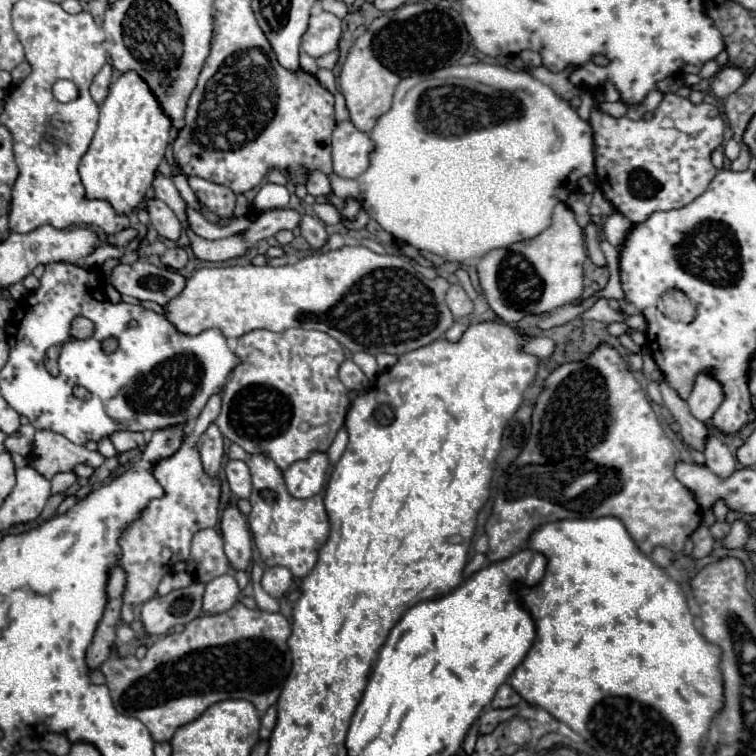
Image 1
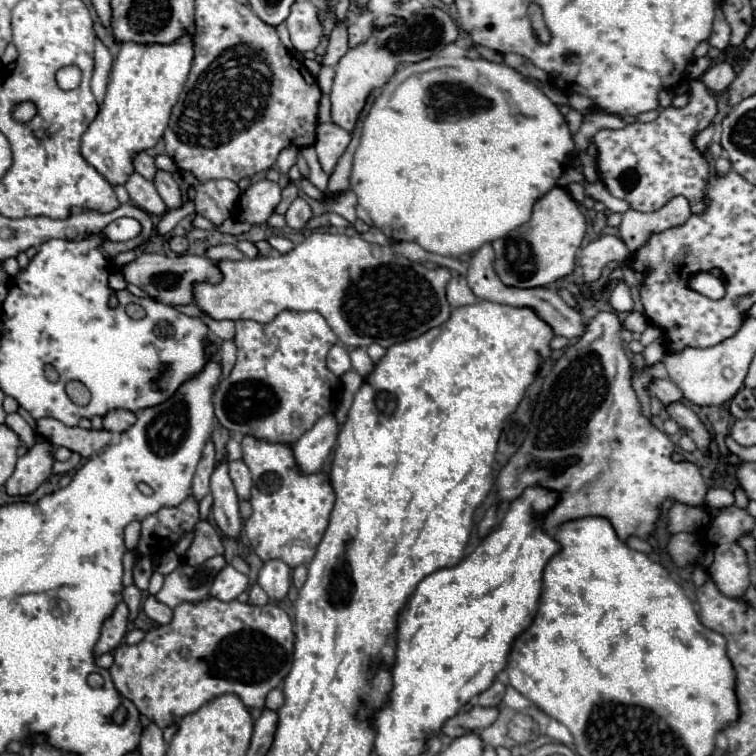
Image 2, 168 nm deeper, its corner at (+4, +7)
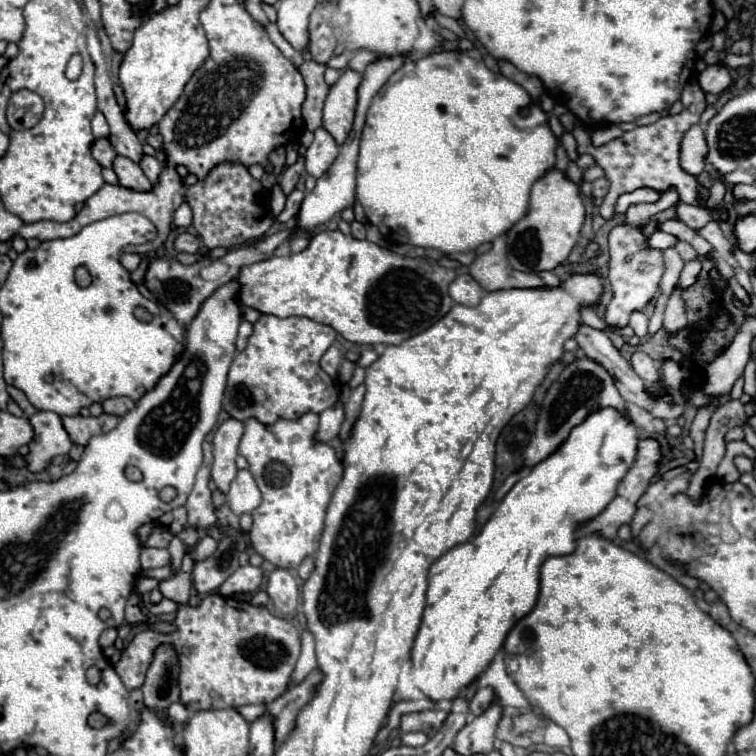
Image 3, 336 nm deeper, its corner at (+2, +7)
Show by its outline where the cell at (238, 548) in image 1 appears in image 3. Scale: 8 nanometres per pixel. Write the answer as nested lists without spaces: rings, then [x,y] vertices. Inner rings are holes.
[[[227,419],[215,431],[215,437],[213,437],[215,461],[213,461],[211,479],[221,493],[229,491],[229,485],[237,475],[235,457],[237,457],[241,435],[243,435],[243,423],[235,421],[235,419]]]

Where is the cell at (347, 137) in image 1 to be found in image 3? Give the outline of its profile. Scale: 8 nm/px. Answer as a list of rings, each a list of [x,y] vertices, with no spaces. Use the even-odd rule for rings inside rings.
[[[319,127],[315,131],[315,139],[313,139],[311,147],[305,153],[307,173],[313,177],[321,177],[333,165],[337,155],[339,155],[337,141],[331,137],[331,133],[327,129]]]

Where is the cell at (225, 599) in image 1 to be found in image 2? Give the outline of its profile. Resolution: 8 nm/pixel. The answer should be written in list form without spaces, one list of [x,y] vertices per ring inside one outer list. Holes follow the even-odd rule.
[[[227,565],[219,575],[215,577],[211,585],[211,597],[221,599],[221,601],[233,601],[237,599],[239,593],[243,593],[249,585],[249,577],[239,573],[235,567]]]

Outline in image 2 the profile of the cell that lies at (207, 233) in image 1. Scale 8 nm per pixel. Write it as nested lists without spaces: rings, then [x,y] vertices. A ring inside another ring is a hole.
[[[159,169],[159,171],[155,173],[155,177],[153,177],[153,185],[155,185],[157,193],[161,195],[161,199],[165,201],[165,205],[167,205],[169,209],[181,207],[181,203],[183,203],[183,199],[181,199],[181,189],[179,189],[177,179],[175,179],[171,173]]]

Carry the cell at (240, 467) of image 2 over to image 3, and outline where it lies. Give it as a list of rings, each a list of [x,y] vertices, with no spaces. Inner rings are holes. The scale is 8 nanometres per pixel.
[[[241,469],[231,483],[231,489],[227,493],[227,503],[235,515],[251,513],[261,501],[261,493],[255,485],[255,479],[251,477],[249,469]]]

